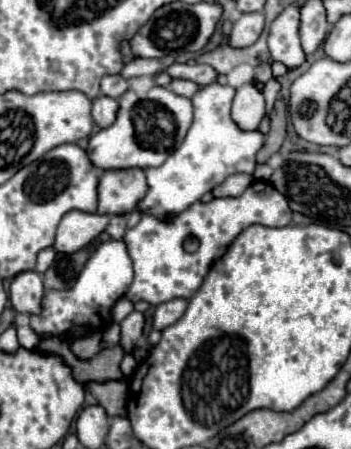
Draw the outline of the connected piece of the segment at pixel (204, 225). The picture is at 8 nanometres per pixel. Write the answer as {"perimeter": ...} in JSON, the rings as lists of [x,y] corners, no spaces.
{"perimeter":[[[255,180],[239,198],[213,198],[211,202],[203,204],[203,202],[195,202],[193,206],[189,206],[185,212],[181,212],[179,216],[173,216],[169,220],[157,220],[153,216],[143,216],[139,220],[139,224],[131,230],[127,230],[125,234],[125,244],[129,250],[129,256],[133,260],[133,268],[135,268],[135,278],[133,284],[127,290],[127,298],[131,302],[137,300],[147,300],[149,304],[163,304],[167,300],[173,298],[185,298],[189,300],[201,286],[201,282],[205,280],[205,274],[211,270],[213,262],[217,262],[225,250],[229,248],[229,244],[251,224],[261,224],[261,226],[287,226],[291,222],[291,210],[287,204],[287,198],[273,190],[273,186],[269,182],[263,180]]]}

